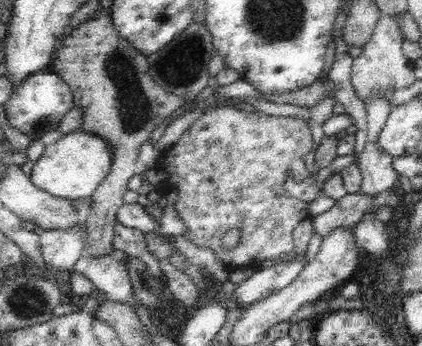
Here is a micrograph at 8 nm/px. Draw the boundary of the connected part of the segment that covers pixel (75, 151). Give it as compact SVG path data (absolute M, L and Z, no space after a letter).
M72 131L55 143L48 144L41 157L33 163L30 181L56 197L67 200L88 199L108 175L113 162L113 149L99 135L91 132Z

